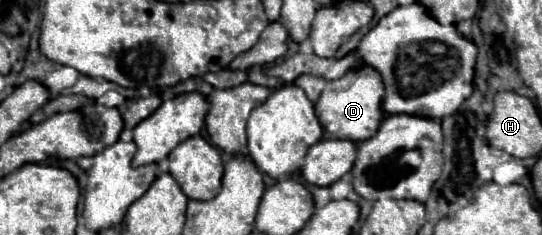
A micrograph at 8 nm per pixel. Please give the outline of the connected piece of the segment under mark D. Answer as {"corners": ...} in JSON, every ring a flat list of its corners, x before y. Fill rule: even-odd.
{"corners":[[370,67,350,69,344,77,330,81,314,105,318,121,324,127,324,137,348,139,354,143,370,139,376,133,376,127,380,125,380,119,382,119,382,111,380,111,382,93,384,93,382,83,376,71]]}

